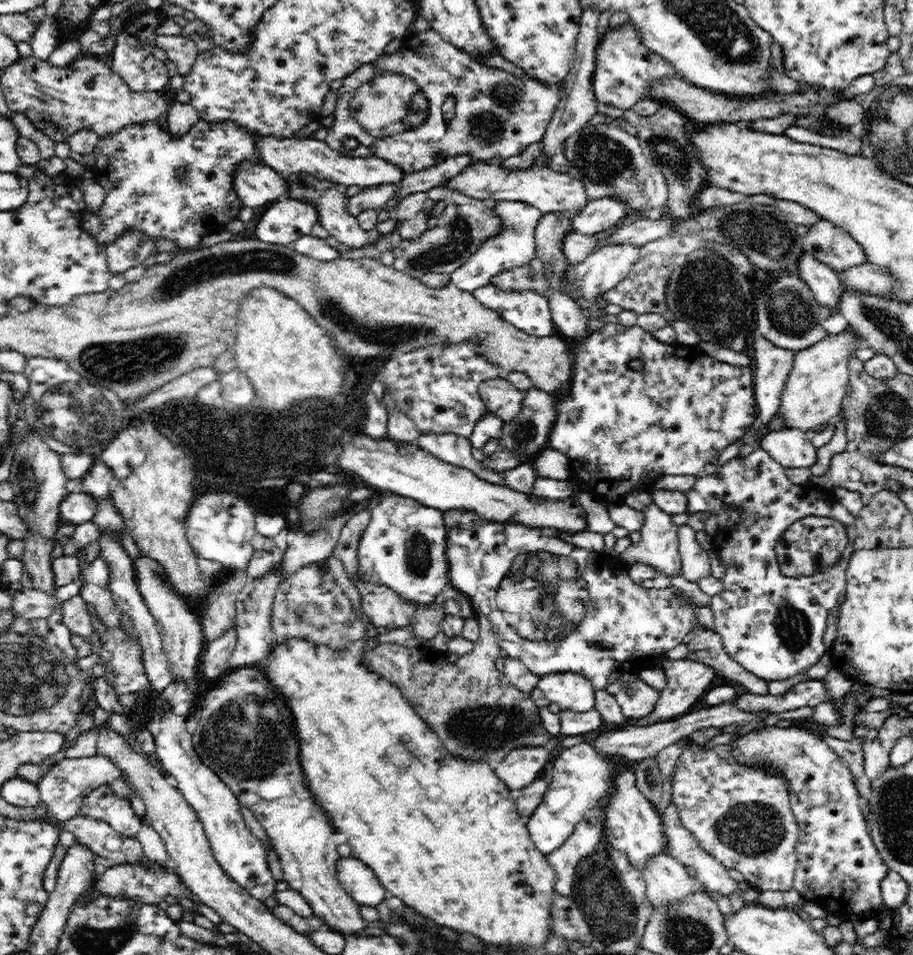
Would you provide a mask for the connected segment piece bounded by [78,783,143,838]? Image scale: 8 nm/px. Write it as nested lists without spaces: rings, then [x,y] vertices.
[[[102,783],[83,798],[78,814],[102,820],[116,832],[130,838],[140,833],[143,824],[131,807],[130,798],[115,794],[107,783]]]

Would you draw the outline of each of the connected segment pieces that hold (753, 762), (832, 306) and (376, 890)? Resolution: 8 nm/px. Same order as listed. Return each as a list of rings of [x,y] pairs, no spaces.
[[[777,725],[766,726],[735,737],[731,743],[736,743],[734,755],[738,757],[738,761],[743,761],[744,766],[760,768],[766,763],[772,765],[776,773],[782,773],[790,779],[791,809],[801,831],[796,845],[798,862],[793,889],[797,890],[806,901],[822,906],[831,914],[840,916],[854,914],[856,918],[870,919],[870,914],[874,912],[872,906],[882,904],[882,882],[890,873],[890,866],[883,861],[874,840],[870,840],[868,836],[864,814],[858,806],[860,802],[858,790],[854,787],[848,762],[834,753],[825,741],[814,735],[814,732],[794,726],[787,728]]]
[[[804,252],[797,264],[799,277],[810,287],[816,301],[828,307],[830,312],[836,313],[842,286],[839,273],[817,261],[816,257],[808,252]]]
[[[356,857],[340,858],[336,870],[344,892],[359,905],[375,907],[386,898],[386,889],[374,871]]]

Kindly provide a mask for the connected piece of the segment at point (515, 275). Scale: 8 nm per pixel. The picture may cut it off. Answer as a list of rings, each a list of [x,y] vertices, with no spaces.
[[[537,256],[530,264],[524,265],[522,268],[514,268],[508,270],[508,272],[502,272],[500,276],[496,276],[492,280],[491,285],[500,290],[509,290],[510,292],[533,290],[546,298],[550,294],[544,261]]]

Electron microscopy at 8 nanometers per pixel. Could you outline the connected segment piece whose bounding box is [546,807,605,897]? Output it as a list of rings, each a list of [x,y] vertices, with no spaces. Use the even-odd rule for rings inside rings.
[[[591,808],[582,821],[576,825],[572,831],[572,836],[568,838],[564,845],[547,855],[548,862],[555,870],[556,882],[555,892],[565,897],[570,897],[572,892],[572,884],[574,884],[574,868],[578,866],[578,862],[588,856],[588,854],[601,850],[604,845],[604,813],[601,808]]]

